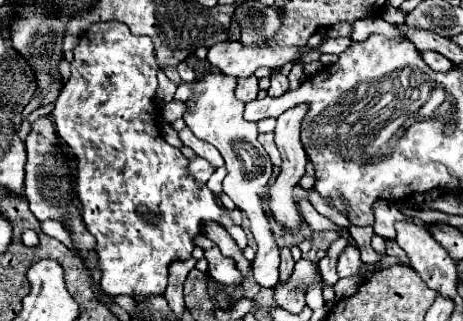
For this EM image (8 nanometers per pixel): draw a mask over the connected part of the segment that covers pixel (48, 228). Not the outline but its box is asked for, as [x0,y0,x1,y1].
[41,220,78,254]

